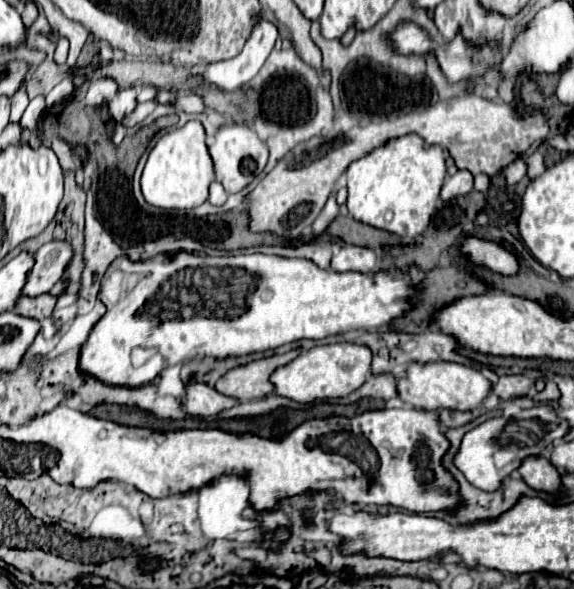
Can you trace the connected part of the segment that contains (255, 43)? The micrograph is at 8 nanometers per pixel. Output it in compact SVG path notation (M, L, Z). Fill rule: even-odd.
M259 21L251 37L247 39L243 51L233 59L207 65L203 71L199 71L201 79L219 91L239 89L243 83L247 83L259 73L278 37L279 32L273 23Z

